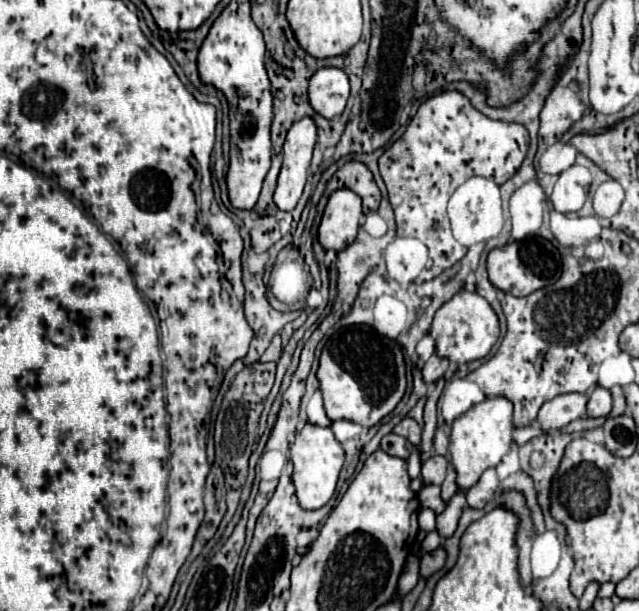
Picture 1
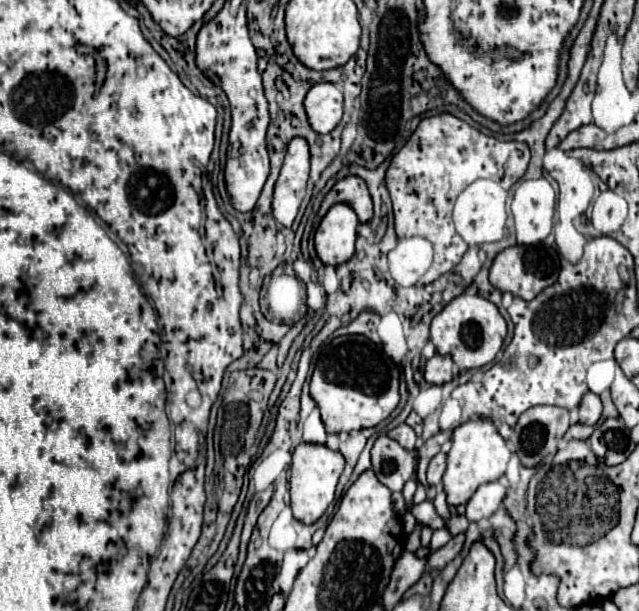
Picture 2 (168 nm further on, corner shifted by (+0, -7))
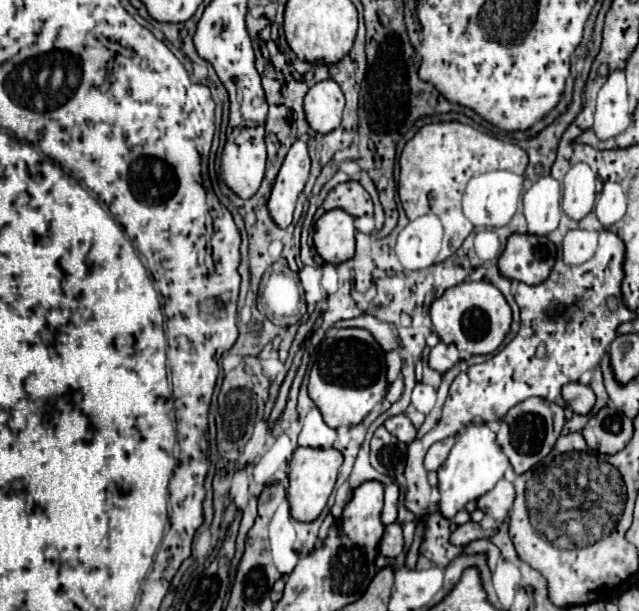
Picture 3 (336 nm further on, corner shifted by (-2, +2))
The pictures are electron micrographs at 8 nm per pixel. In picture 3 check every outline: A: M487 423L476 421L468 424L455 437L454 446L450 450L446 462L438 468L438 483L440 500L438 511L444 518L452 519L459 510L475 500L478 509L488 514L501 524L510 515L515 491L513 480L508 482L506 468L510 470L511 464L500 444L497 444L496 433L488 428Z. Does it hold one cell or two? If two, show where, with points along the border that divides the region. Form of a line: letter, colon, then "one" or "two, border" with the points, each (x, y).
A: two, border (505, 477), (503, 476), (477, 501)

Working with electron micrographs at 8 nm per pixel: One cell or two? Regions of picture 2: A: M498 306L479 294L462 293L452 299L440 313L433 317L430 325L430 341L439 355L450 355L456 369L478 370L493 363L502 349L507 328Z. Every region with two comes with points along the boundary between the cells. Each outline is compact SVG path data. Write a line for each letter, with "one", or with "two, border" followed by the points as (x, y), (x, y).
A: one

